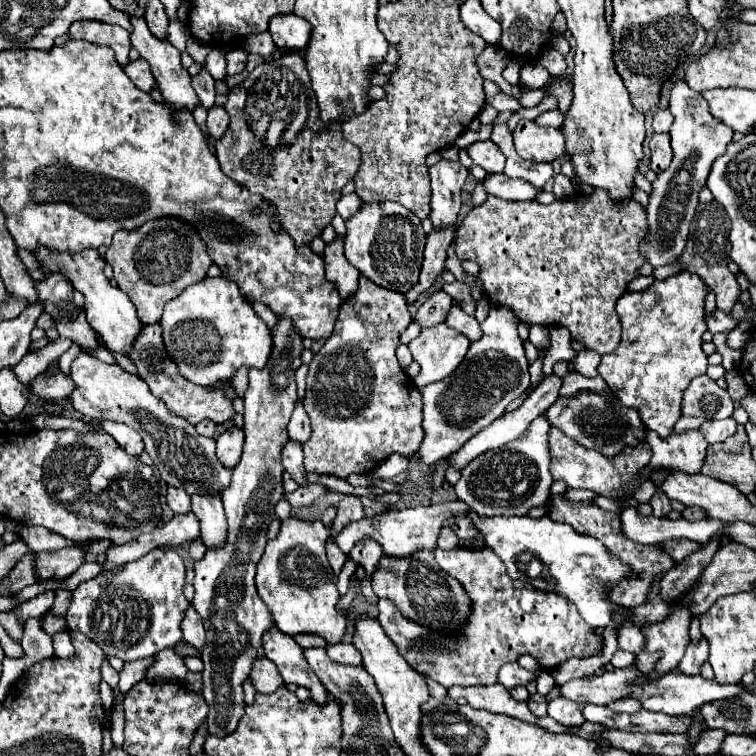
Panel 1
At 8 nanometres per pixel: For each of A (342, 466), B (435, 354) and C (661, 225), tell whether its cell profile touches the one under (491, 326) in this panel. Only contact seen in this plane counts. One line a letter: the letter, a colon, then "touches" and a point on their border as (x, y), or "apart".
A: touches (421, 419)
B: touches (453, 369)
C: apart

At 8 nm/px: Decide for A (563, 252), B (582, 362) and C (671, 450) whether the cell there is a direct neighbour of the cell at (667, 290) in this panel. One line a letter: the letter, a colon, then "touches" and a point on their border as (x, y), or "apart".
A: touches (620, 326)
B: touches (599, 365)
C: touches (658, 434)

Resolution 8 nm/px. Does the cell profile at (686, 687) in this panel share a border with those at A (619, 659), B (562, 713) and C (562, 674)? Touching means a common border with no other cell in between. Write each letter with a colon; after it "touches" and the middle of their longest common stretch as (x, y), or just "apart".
A: touches (623, 667)
B: touches (569, 699)
C: touches (577, 678)

